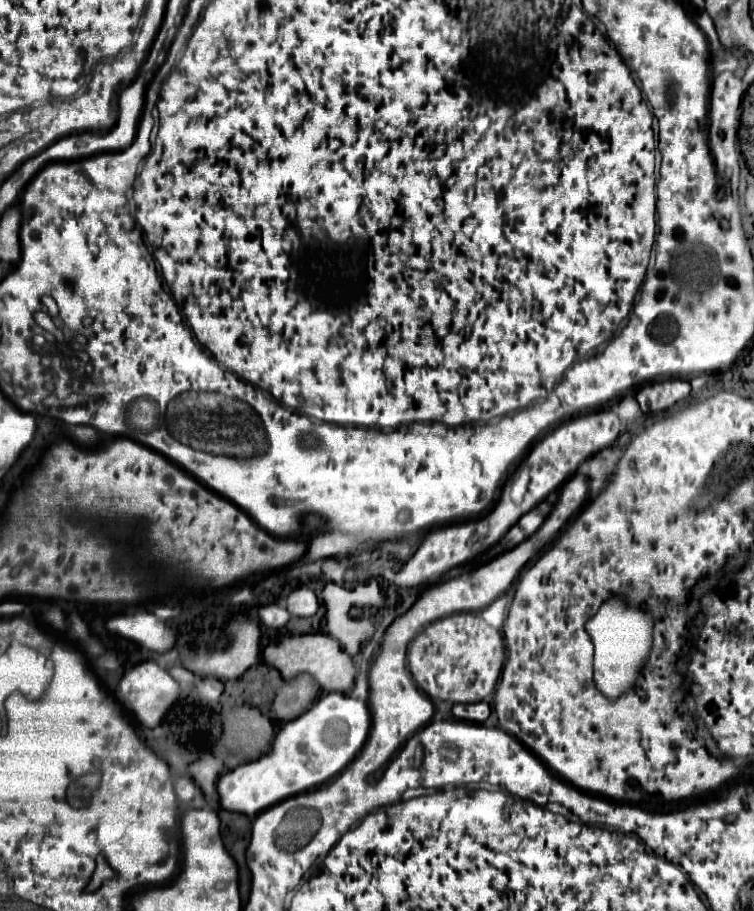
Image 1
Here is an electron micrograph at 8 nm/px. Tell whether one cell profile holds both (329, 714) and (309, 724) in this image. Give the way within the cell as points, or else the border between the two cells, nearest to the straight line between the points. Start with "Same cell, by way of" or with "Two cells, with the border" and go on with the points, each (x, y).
Same cell, by way of (319, 718)

